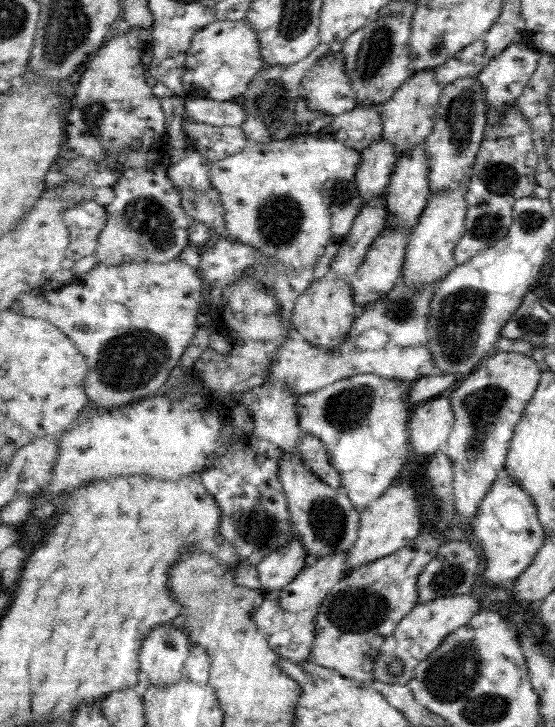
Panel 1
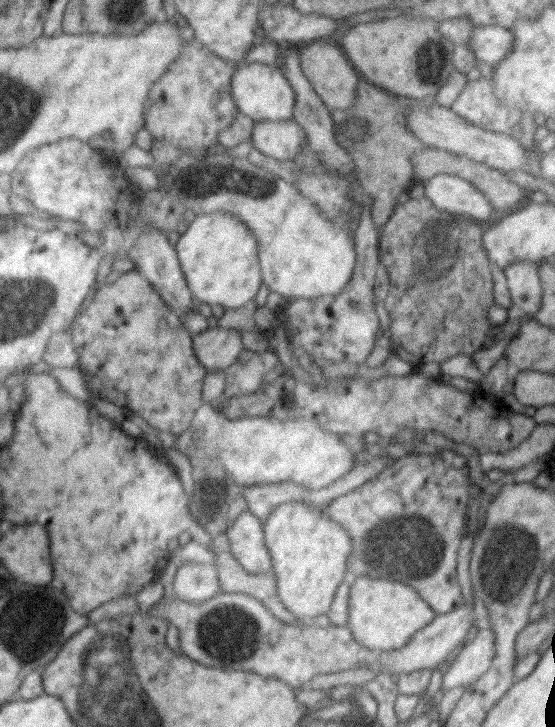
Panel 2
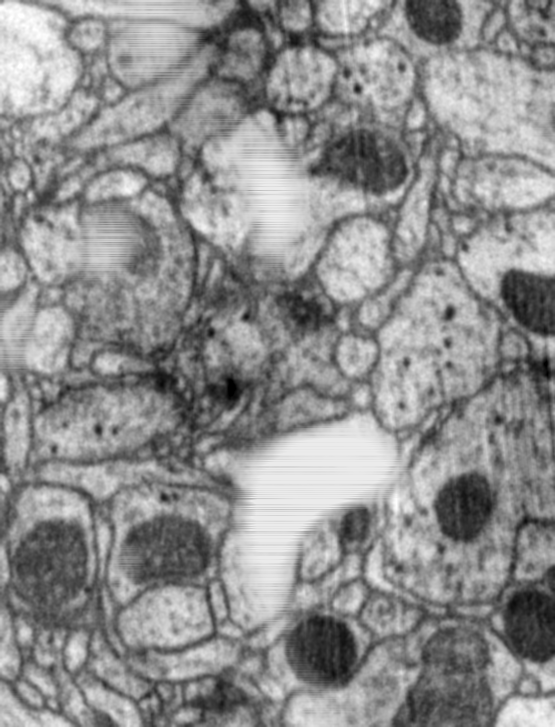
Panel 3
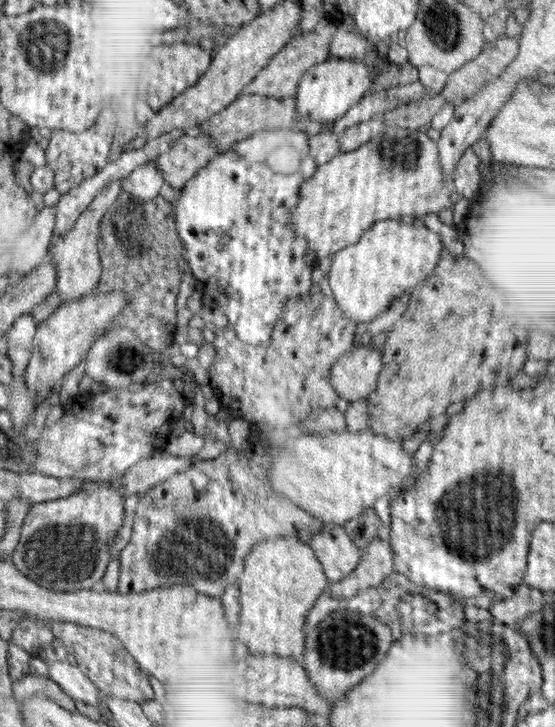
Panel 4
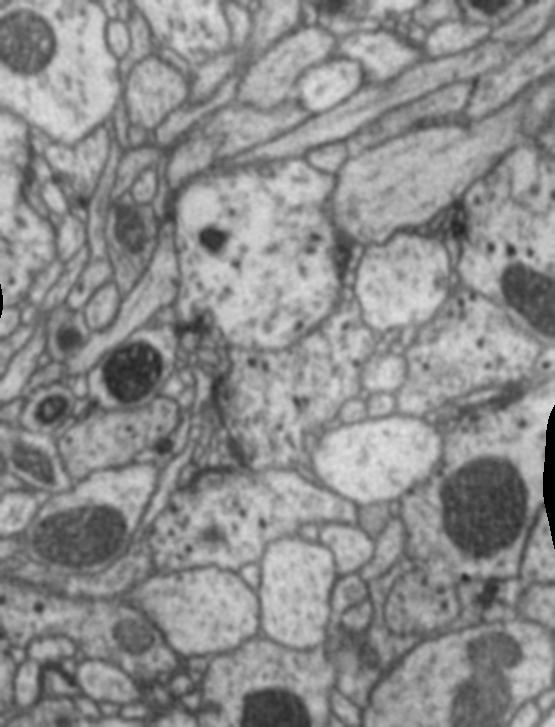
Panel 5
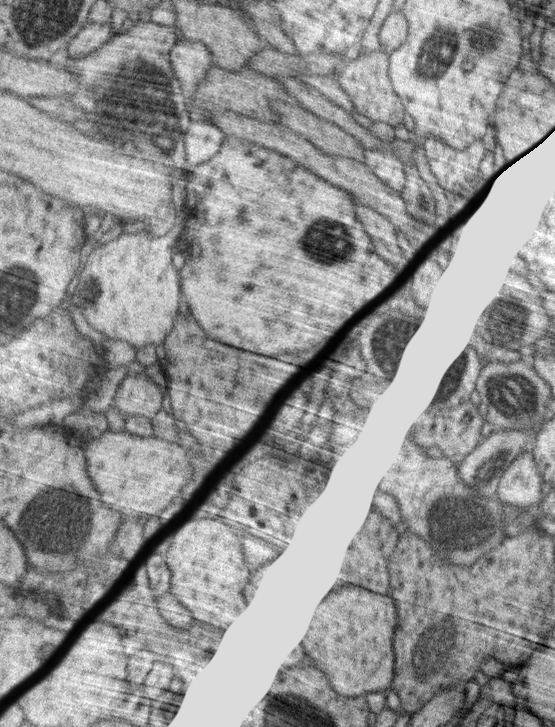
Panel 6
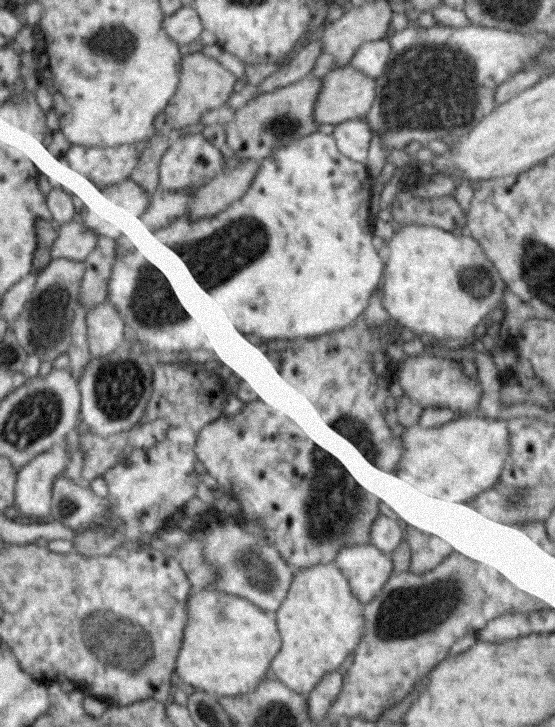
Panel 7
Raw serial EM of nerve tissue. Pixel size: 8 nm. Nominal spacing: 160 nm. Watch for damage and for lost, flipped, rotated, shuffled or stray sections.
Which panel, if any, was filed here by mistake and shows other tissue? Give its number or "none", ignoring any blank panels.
1

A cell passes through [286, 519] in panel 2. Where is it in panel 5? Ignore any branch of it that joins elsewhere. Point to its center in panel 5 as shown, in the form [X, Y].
[296, 576]

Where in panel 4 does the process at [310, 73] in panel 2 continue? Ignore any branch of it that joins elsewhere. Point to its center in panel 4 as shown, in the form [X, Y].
[280, 80]

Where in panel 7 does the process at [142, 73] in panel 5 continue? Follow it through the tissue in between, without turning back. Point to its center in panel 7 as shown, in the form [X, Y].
[206, 85]

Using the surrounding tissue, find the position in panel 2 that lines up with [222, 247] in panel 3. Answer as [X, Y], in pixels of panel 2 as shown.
[348, 250]

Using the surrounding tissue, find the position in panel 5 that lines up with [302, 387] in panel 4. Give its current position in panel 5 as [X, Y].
[309, 380]

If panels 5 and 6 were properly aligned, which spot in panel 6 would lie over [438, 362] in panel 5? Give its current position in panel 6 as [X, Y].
[106, 372]

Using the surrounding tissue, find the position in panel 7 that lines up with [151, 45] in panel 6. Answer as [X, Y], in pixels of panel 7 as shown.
[393, 45]

